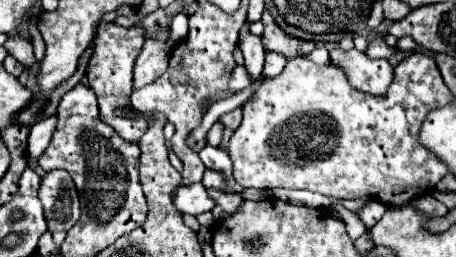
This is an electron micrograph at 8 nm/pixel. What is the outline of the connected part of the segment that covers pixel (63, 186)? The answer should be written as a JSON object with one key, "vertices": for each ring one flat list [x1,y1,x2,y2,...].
{"vertices":[[47,172,41,180,39,200,45,208,49,232,67,232,79,220,79,196,69,172]]}

